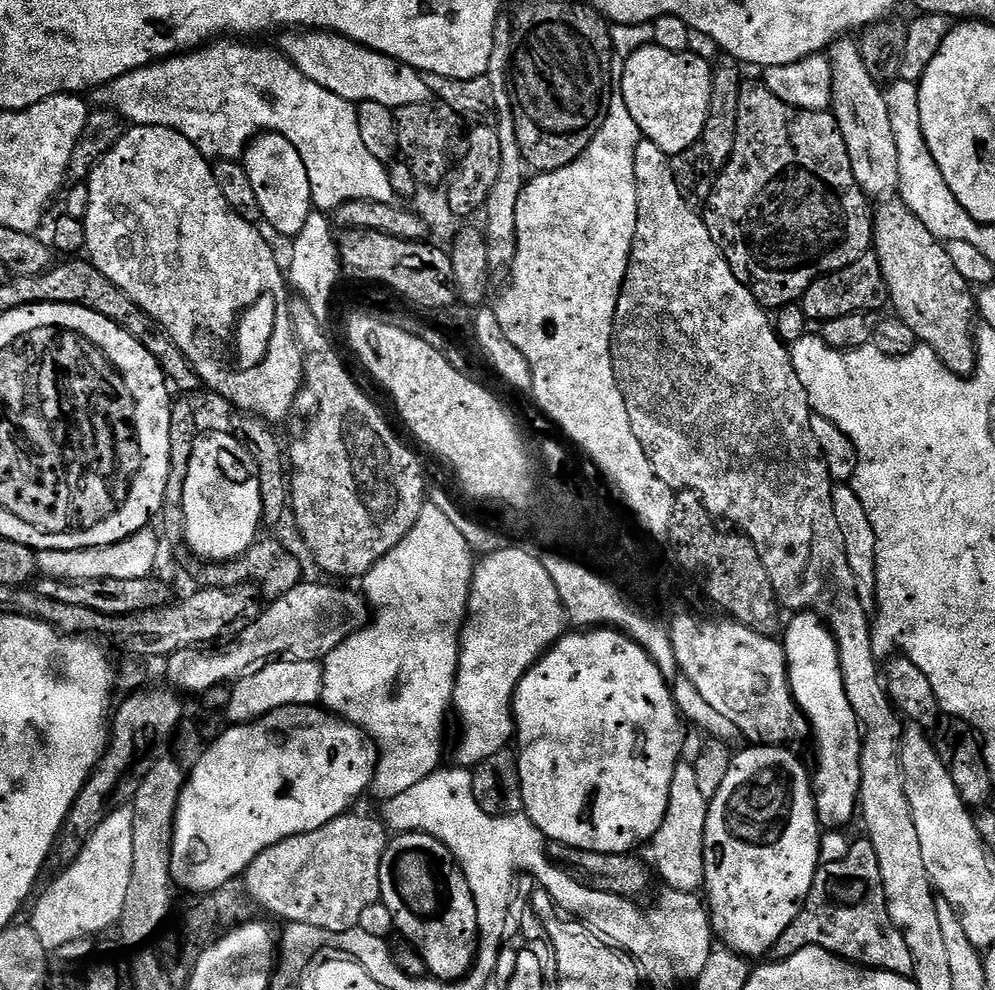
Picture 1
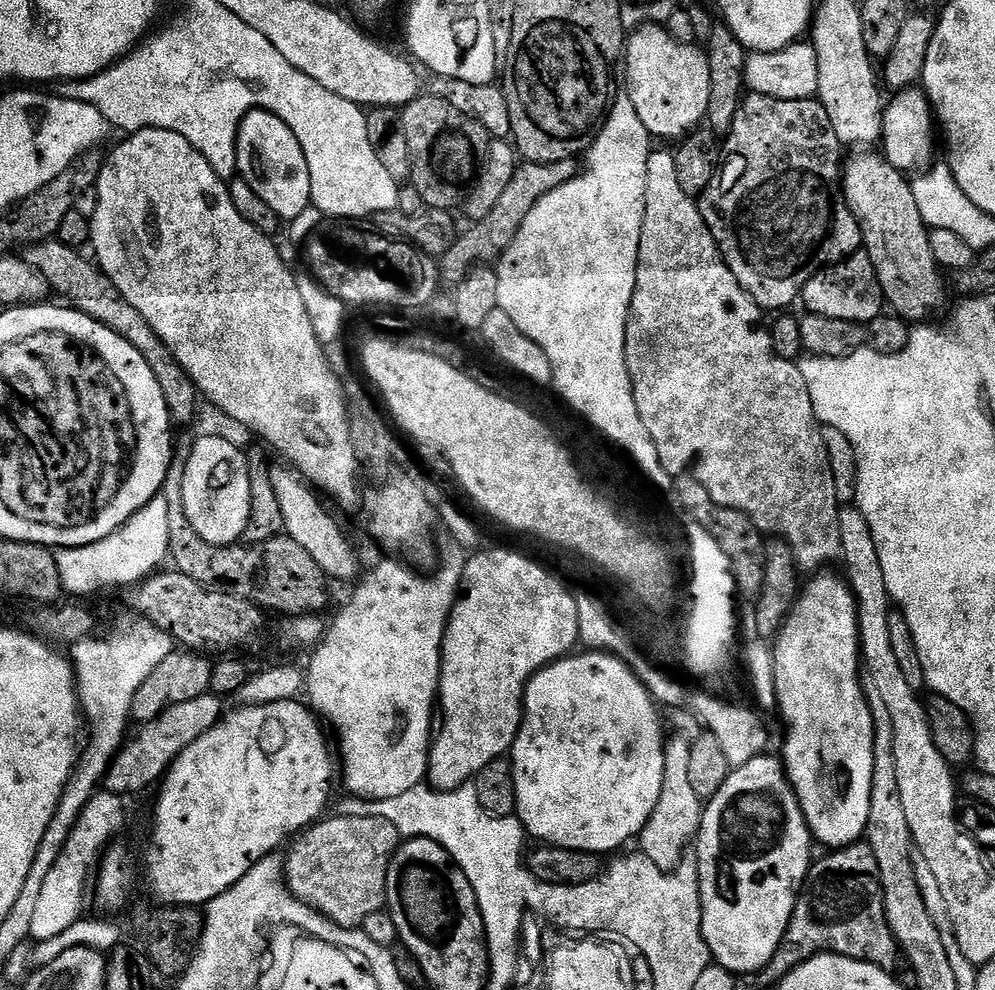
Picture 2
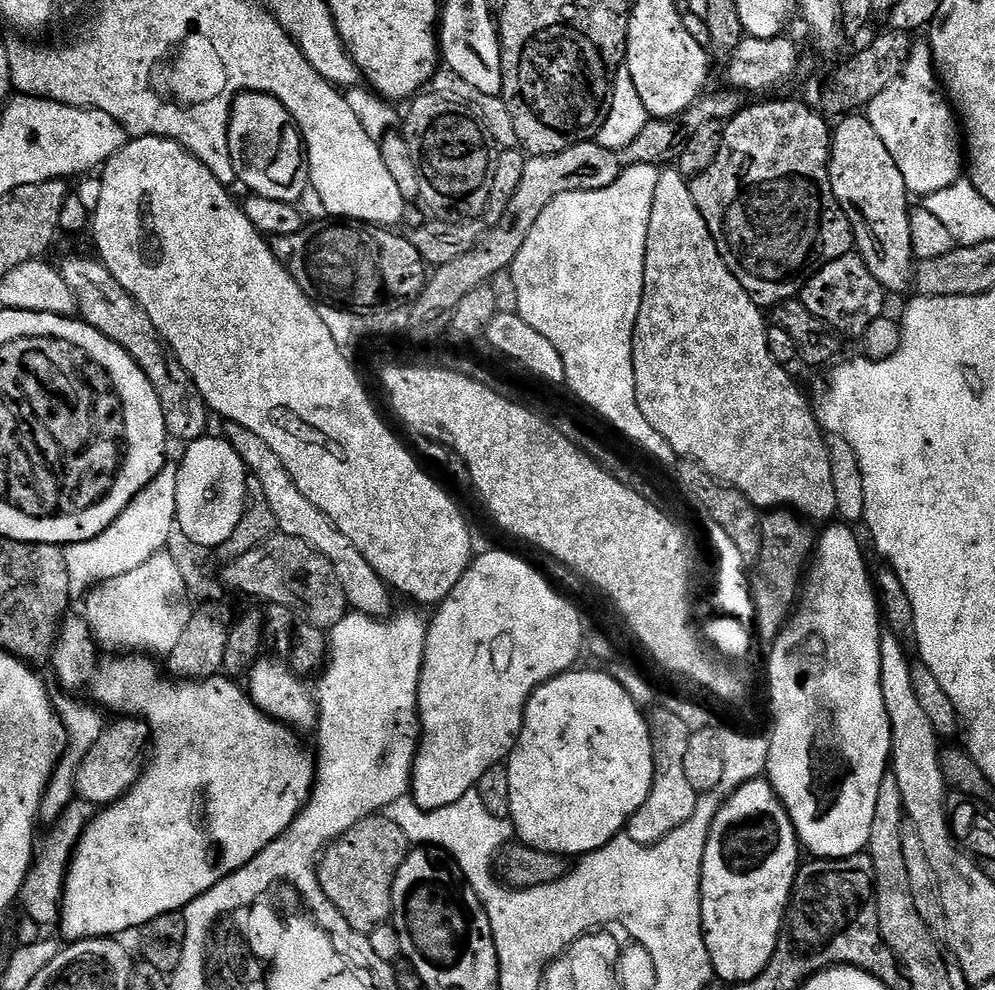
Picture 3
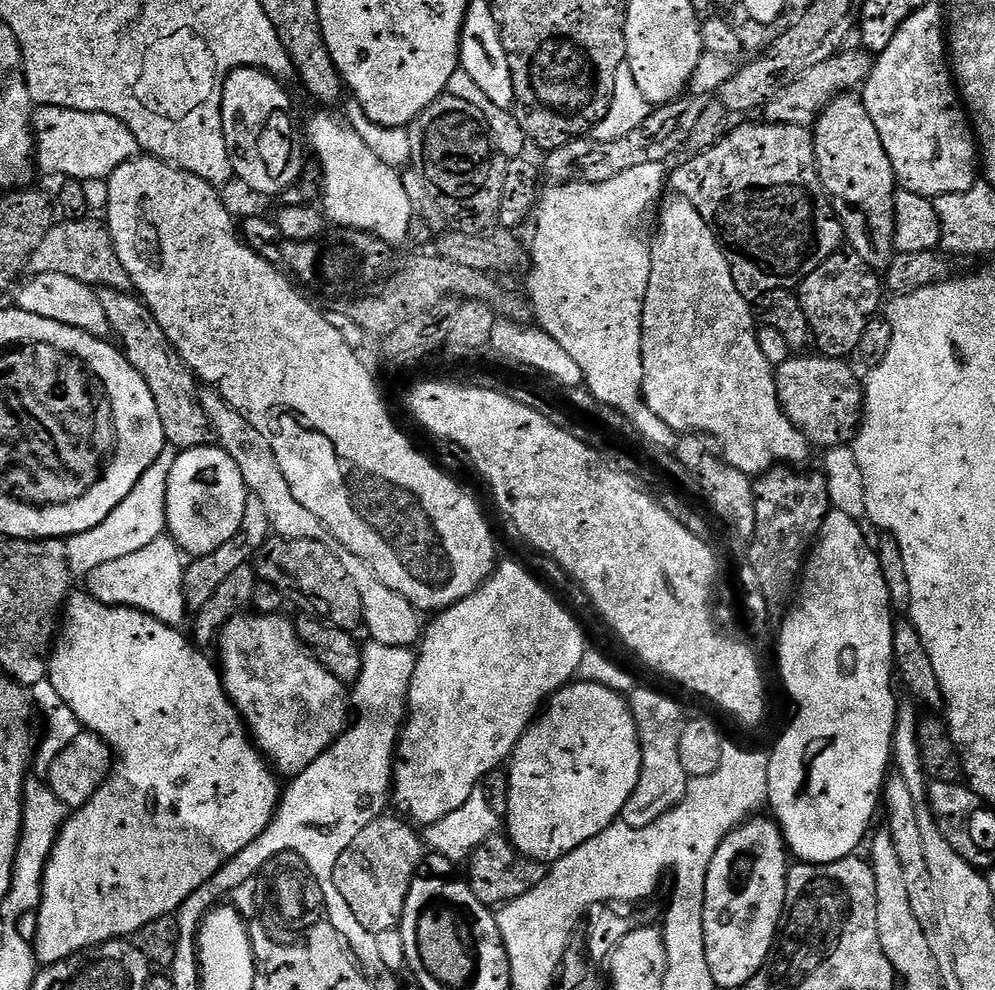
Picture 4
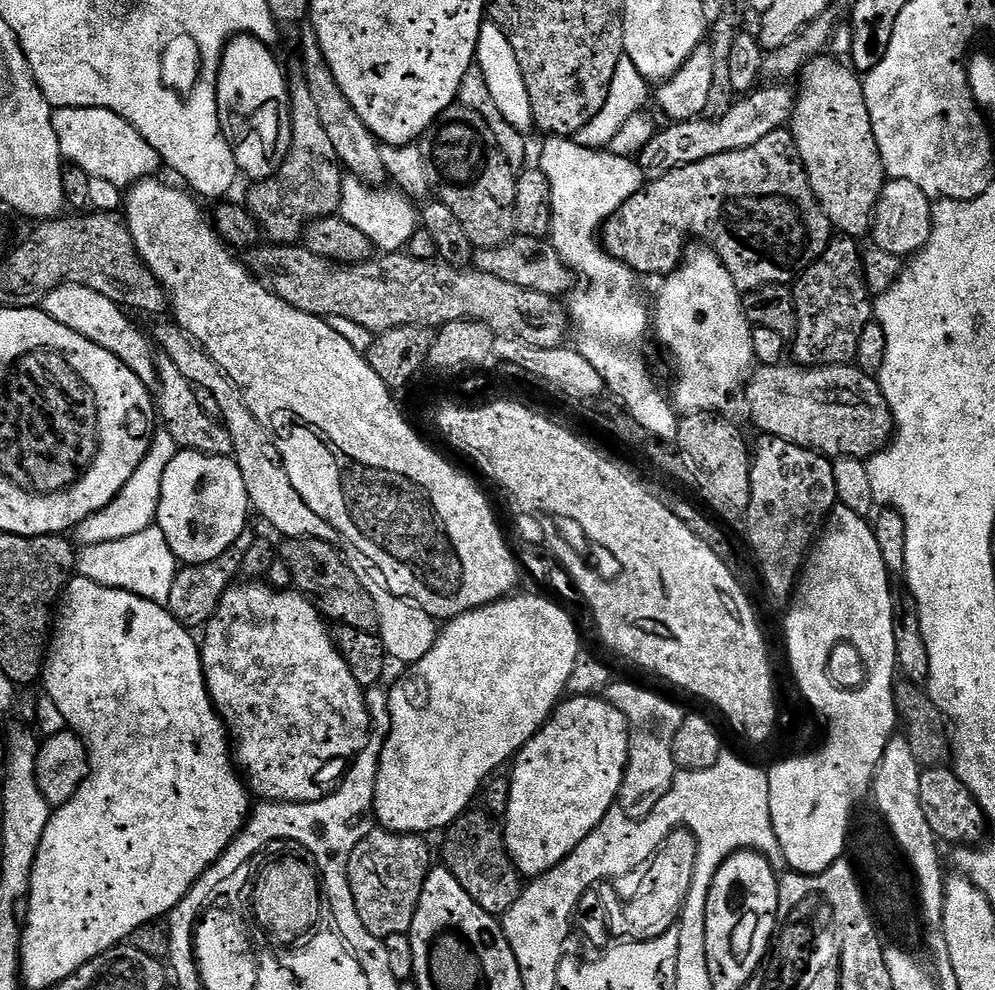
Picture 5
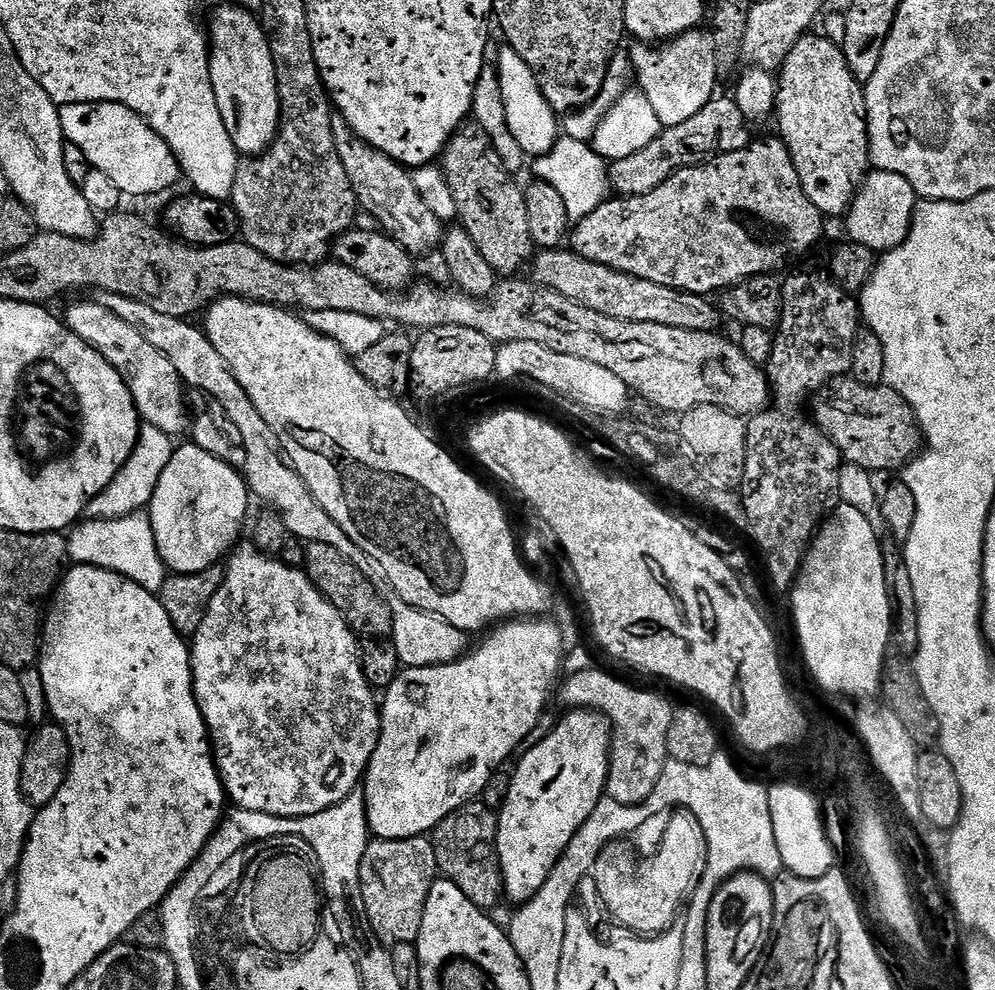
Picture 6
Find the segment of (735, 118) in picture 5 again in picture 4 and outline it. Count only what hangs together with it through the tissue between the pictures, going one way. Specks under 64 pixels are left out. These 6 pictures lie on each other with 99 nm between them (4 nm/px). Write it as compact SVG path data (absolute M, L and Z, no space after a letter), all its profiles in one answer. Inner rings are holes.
M841 50L826 62L822 62L818 66L810 66L810 70L806 70L806 74L798 74L798 78L794 78L794 82L790 82L790 86L786 86L778 94L774 94L774 98L770 98L770 102L764 105L763 119L770 124L802 126L811 129L821 112L824 111L824 107L833 98L851 93L868 81L874 63L873 53L863 50L848 51Z

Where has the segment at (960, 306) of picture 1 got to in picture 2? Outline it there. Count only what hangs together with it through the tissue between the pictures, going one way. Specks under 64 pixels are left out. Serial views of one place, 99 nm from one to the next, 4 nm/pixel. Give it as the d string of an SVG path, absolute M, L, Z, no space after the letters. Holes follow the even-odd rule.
M861 151L843 165L844 200L858 222L863 251L874 262L887 307L901 320L924 322L944 304L942 269L930 250L930 229L914 202L911 183L883 155L874 153Z

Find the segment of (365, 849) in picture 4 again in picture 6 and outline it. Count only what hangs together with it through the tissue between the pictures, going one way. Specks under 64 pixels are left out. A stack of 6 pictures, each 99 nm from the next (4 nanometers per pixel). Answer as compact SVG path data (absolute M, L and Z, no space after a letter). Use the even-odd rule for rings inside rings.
M427 835L401 840L377 840L369 843L362 858L360 897L366 906L370 926L386 946L415 944L422 930L426 894L438 878L434 846Z

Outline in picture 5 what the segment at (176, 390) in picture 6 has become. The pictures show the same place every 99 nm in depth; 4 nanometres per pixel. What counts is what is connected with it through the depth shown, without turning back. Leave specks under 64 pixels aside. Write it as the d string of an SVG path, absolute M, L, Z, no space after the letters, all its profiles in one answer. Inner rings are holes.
M60 284L44 296L42 310L54 318L54 322L62 322L62 326L74 330L74 334L82 334L82 338L94 342L94 346L102 346L102 350L110 350L114 358L122 358L122 362L126 362L126 366L130 366L144 384L152 386L157 383L157 357L152 354L143 334L132 325L133 317L120 305L110 302L106 294L98 294L98 290L77 284Z

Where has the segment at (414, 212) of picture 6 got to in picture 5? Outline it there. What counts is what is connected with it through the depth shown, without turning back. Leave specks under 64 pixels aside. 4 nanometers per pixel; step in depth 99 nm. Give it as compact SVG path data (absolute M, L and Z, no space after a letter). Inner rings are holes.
M304 26L300 32L300 56L302 58L301 73L313 95L313 101L317 104L318 118L333 143L336 158L343 169L363 181L369 186L380 186L387 181L385 166L382 163L381 145L368 127L362 122L357 111L350 106L349 100L342 93L341 87L334 79L333 71L322 54L321 44L317 40L317 34L310 26Z

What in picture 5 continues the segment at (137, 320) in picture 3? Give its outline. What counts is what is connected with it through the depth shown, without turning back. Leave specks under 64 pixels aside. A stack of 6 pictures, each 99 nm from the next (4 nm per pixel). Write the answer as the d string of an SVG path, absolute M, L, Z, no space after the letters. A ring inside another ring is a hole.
M165 355L156 359L156 405L164 430L171 434L177 447L185 451L202 452L207 456L231 457L233 439L224 426L211 416L200 404L195 385L192 385L182 370L175 366L174 360Z

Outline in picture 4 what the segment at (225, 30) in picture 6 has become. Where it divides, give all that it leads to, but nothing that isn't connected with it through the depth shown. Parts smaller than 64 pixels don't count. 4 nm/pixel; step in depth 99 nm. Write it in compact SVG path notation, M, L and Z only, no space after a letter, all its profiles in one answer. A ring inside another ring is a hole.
M234 68L222 94L222 130L235 179L264 196L287 193L300 176L292 100L280 84L262 68Z

